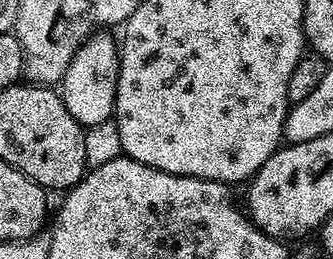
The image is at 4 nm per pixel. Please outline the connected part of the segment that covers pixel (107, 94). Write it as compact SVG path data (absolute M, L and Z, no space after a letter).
M110 32L94 33L86 43L80 45L73 55L61 82L61 96L69 115L84 127L105 125L112 120L119 78L119 45L110 37Z

